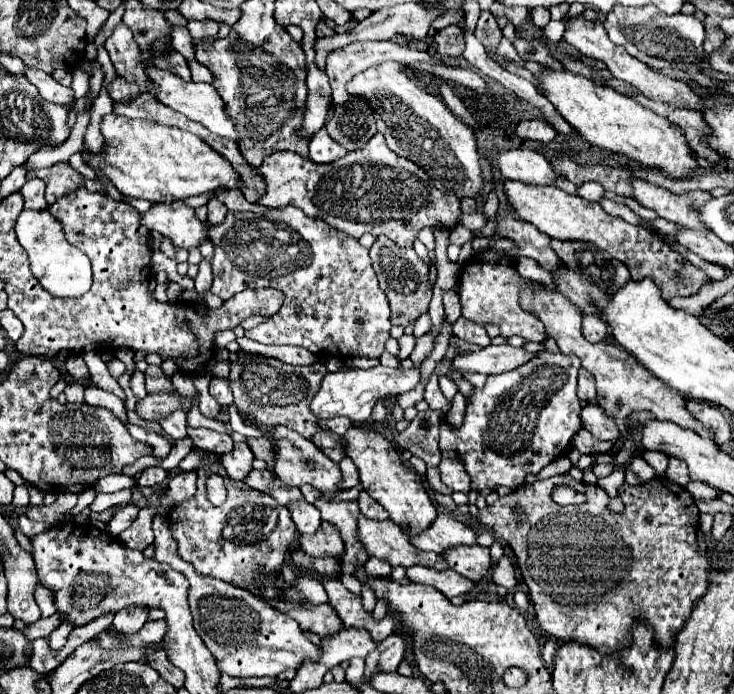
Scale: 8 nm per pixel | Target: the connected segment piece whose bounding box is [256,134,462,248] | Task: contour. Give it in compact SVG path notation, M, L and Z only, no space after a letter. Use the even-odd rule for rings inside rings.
M376 134L366 148L348 152L334 164L314 164L292 152L274 152L262 162L258 176L264 178L266 190L256 204L266 208L294 204L308 216L320 218L354 238L366 232L384 234L402 248L412 246L420 228L452 228L462 214L460 200L438 192L422 168L390 152L382 134Z

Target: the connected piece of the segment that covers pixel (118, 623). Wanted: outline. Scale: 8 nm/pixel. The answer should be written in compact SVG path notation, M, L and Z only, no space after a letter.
M134 606L134 608L124 608L124 612L116 614L112 626L122 634L134 634L144 626L146 620L148 620L148 612L144 608Z

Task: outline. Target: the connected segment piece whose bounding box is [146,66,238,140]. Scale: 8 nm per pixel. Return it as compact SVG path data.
M148 66L146 68L146 76L150 82L156 84L156 100L166 104L168 108L188 116L190 120L202 124L204 128L208 128L212 134L236 140L236 128L234 124L230 124L230 120L226 120L226 112L222 108L222 98L218 94L214 94L214 88L210 84L196 84L196 82L184 82L180 76L172 74L170 70L160 70L156 66Z

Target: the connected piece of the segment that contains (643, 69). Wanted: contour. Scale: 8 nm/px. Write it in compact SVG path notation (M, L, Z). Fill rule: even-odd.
M574 16L574 18L566 18L566 30L562 36L564 42L568 42L570 46L574 46L580 54L584 54L586 58L592 60L600 60L606 64L606 68L610 70L610 74L618 80L624 80L628 84L632 84L636 90L640 90L646 98L654 100L654 102L666 102L666 104L682 104L688 108L700 108L702 106L702 96L698 96L688 84L668 78L664 76L660 70L652 70L646 64L642 64L640 60L634 60L634 56L630 56L622 46L616 46L614 42L610 42L610 38L606 36L606 30L602 28L602 22L590 22L584 20L582 16Z

